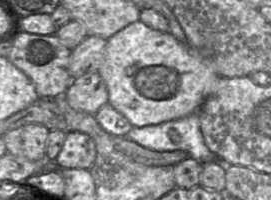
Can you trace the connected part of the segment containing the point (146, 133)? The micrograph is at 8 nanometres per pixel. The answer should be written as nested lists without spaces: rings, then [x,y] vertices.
[[[199,112],[156,125],[132,127],[126,137],[158,152],[183,150],[202,164],[219,160],[207,147],[200,129]]]

